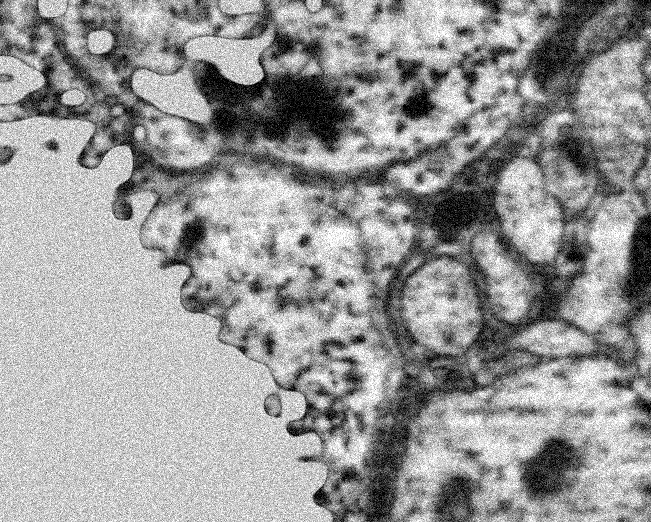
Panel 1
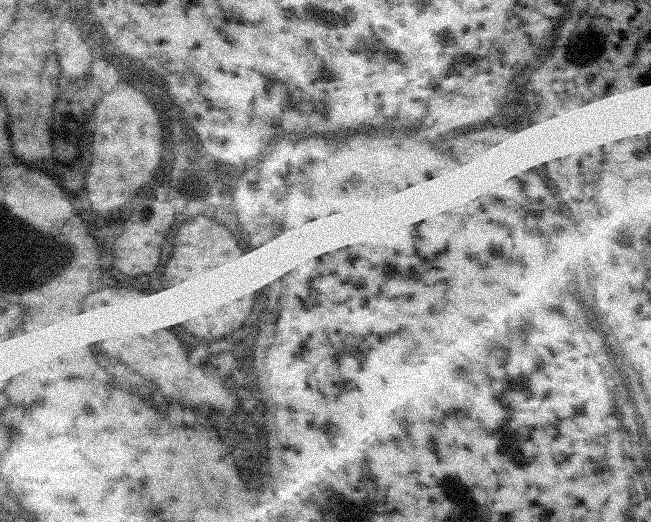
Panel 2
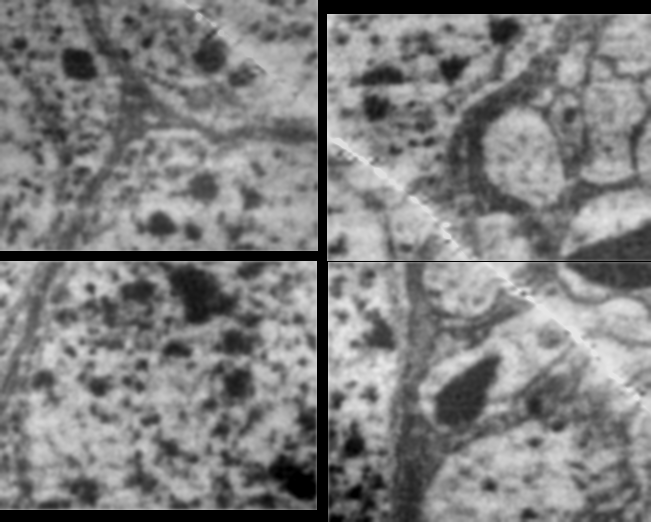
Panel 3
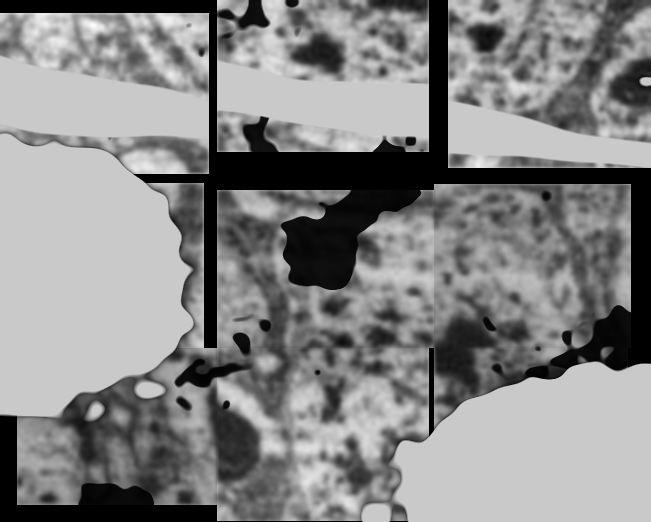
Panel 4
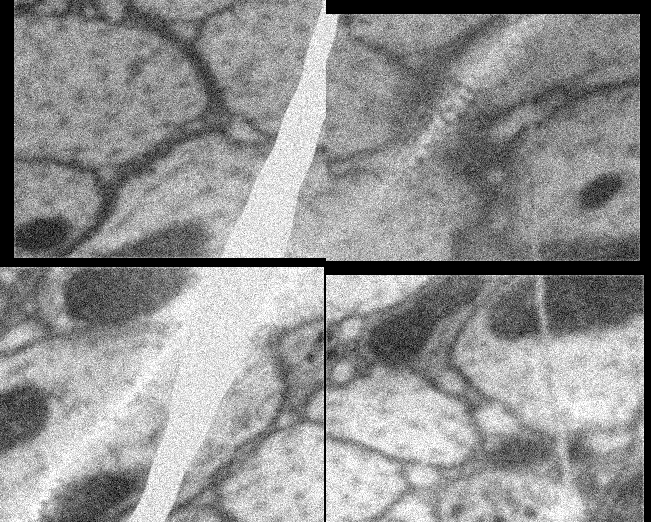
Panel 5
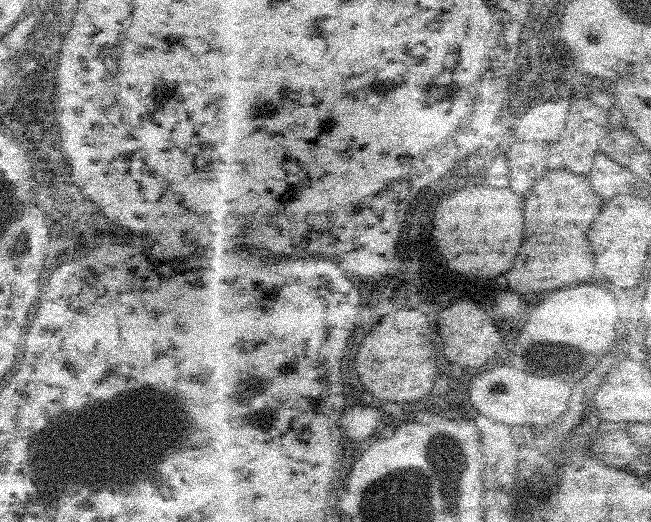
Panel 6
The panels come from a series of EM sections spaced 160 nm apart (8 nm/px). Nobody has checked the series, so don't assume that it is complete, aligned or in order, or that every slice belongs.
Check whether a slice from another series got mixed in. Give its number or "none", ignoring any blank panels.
5

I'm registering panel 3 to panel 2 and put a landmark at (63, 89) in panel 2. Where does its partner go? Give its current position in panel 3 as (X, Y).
(583, 118)

